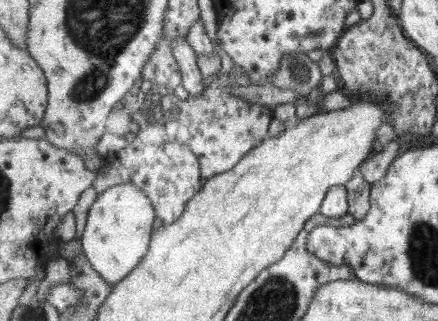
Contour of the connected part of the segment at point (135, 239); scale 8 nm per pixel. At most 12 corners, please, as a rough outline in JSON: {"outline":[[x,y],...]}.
{"outline":[[134,182],[97,195],[80,238],[116,285],[149,253],[156,217]]}

